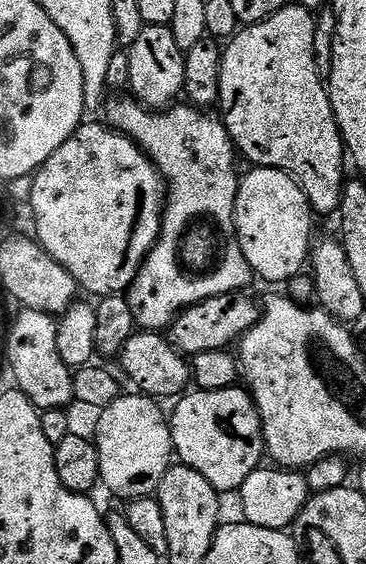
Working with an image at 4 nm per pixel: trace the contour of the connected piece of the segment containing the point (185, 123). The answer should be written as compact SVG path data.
M114 96L104 106L105 121L119 134L126 135L141 146L168 183L162 211L162 230L128 291L134 325L146 332L165 331L183 310L212 296L241 291L252 279L248 260L244 260L244 252L234 240L225 243L221 251L225 261L215 277L201 281L184 278L174 262L178 234L195 214L212 214L228 232L233 231L234 205L240 181L240 174L234 171L236 147L230 133L226 131L225 121L218 116L213 118L210 112L193 104L185 105L175 104L165 110L147 110L133 96Z

